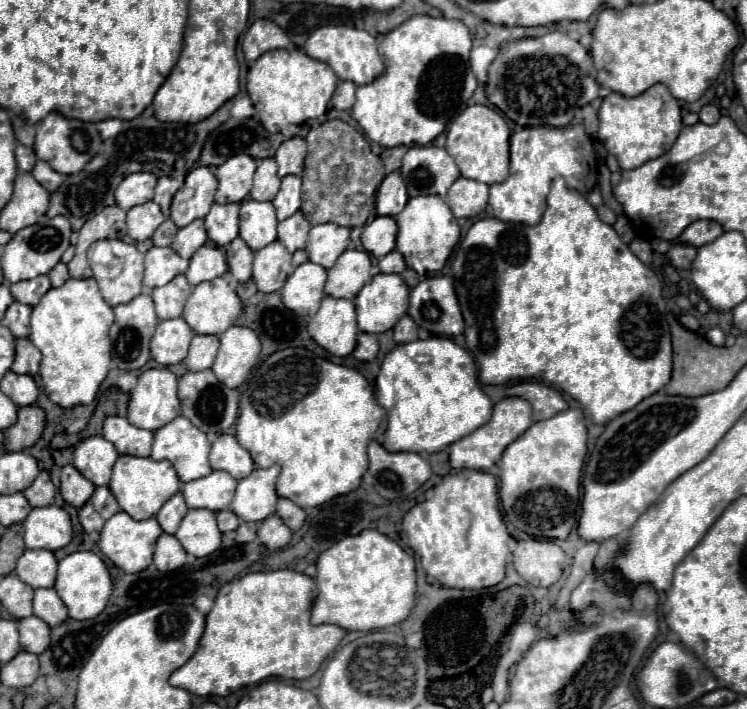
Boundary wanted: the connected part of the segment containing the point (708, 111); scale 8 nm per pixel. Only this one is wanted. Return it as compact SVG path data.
M704 105L698 115L700 115L700 121L702 123L712 125L712 123L716 123L720 119L720 109L716 105Z

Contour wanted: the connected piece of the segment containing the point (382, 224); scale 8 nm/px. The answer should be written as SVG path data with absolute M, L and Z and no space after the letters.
M376 217L362 231L362 245L374 257L384 257L396 245L396 221L392 217Z

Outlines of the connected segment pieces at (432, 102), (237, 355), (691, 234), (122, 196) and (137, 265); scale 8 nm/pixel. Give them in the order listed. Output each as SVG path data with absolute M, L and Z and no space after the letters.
M414 15L394 31L386 33L378 47L380 55L386 59L386 71L370 85L358 87L356 105L352 107L352 117L364 129L366 137L370 141L380 143L382 147L428 145L430 141L434 141L446 129L448 121L456 117L460 107L476 91L478 83L468 63L470 49L472 49L470 31L458 19L446 19L446 17L436 19L430 15Z
M234 325L220 337L220 349L212 365L214 375L226 387L240 387L260 357L260 339L250 327Z
M702 219L702 221L696 221L692 223L690 227L686 227L686 231L676 239L676 243L690 243L690 245L696 245L696 247L702 247L704 243L710 243L714 241L716 237L720 237L724 233L724 229L716 223L716 221L708 221L708 219Z
M132 173L128 175L116 189L116 205L124 211L128 211L134 205L152 201L154 187L156 187L156 175L152 173Z
M104 239L104 241L96 241L92 243L92 247L88 249L88 263L92 267L94 279L98 281L100 293L104 297L104 301L112 307L120 305L120 303L128 303L132 301L136 295L142 293L144 285L144 271L146 271L146 253L140 253L134 245L124 243L124 241L112 241L112 239Z

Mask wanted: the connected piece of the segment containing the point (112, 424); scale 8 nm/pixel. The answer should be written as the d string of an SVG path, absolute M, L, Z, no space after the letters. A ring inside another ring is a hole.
M106 417L102 435L114 443L120 455L136 455L136 457L150 457L152 447L152 431L134 427L128 423L126 417Z

